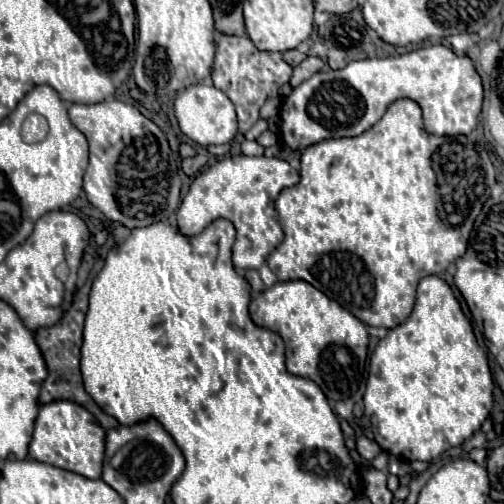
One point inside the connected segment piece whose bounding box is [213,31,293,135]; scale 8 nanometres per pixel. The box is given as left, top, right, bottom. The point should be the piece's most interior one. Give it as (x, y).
(249, 76)

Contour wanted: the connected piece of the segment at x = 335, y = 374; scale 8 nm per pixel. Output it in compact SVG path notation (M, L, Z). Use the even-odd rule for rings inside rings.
M305 281L275 283L251 301L249 315L255 325L271 329L283 337L289 373L309 377L333 401L347 399L359 389L369 343L365 323L319 289Z

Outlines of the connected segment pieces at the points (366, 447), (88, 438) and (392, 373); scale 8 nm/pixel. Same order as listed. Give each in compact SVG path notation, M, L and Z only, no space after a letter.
M359 437L359 439L357 439L357 451L359 451L359 455L361 455L363 459L371 461L371 459L375 459L375 457L381 453L381 447L379 447L375 441L367 439L367 437Z
M51 401L47 405L41 405L35 421L33 439L29 443L31 459L79 473L89 479L99 479L103 455L105 455L105 431L87 409L83 409L79 403L73 401Z
M427 275L419 281L417 301L409 319L403 325L389 329L371 355L363 403L375 441L389 453L407 461L433 461L445 451L445 443L457 447L481 429L481 423L489 417L493 407L493 379L487 355L479 347L471 321L461 311L447 281L437 275Z

